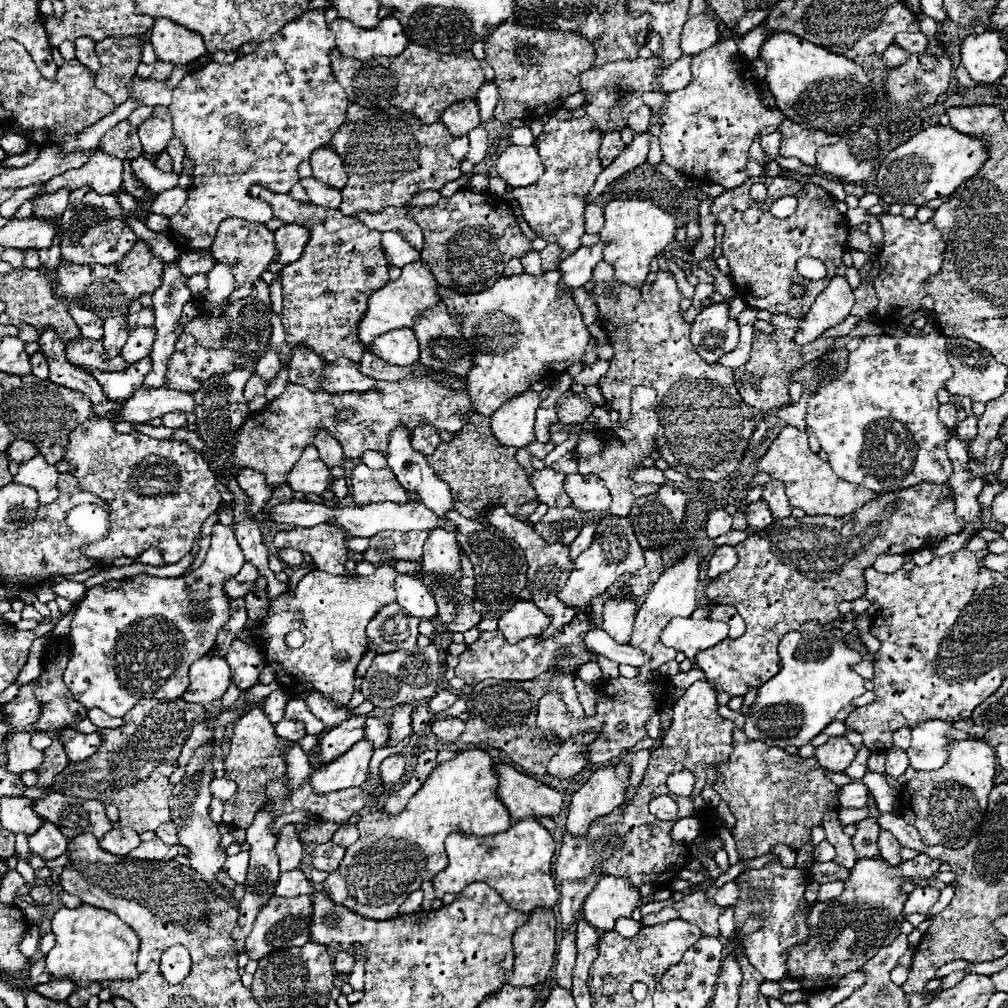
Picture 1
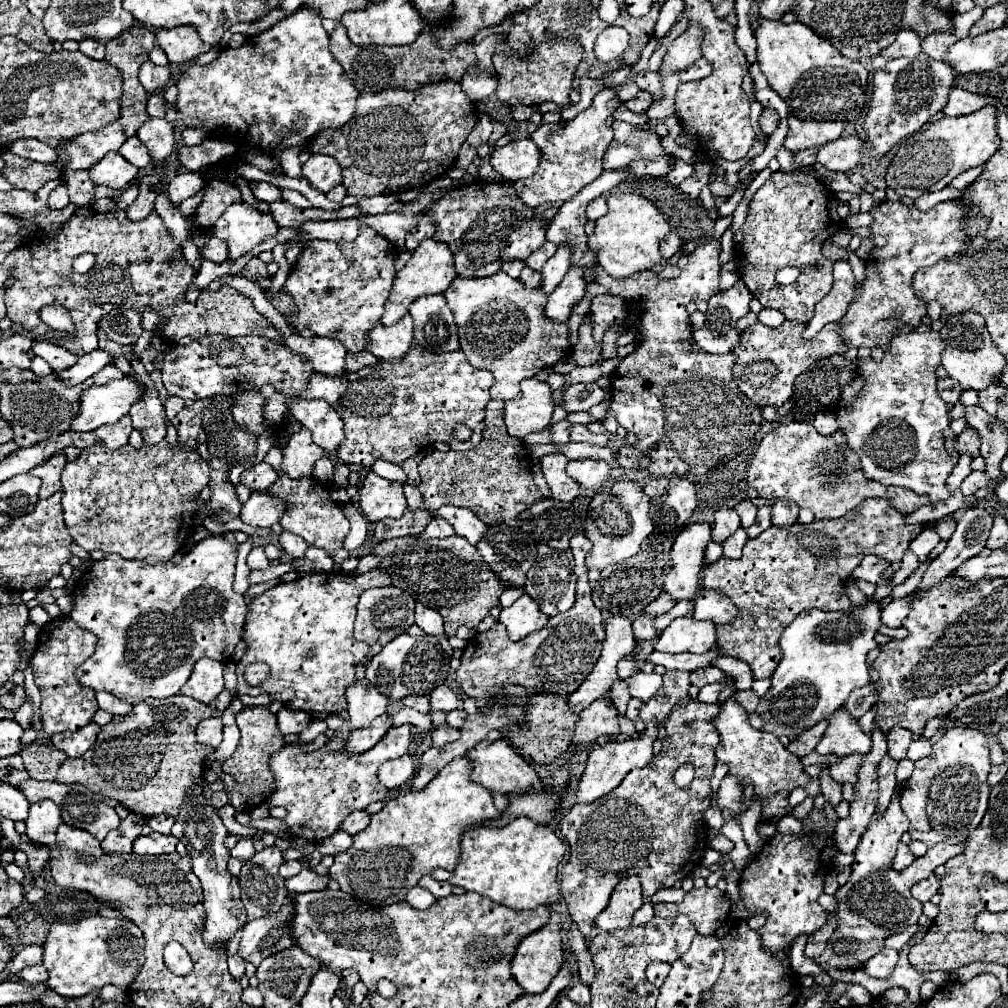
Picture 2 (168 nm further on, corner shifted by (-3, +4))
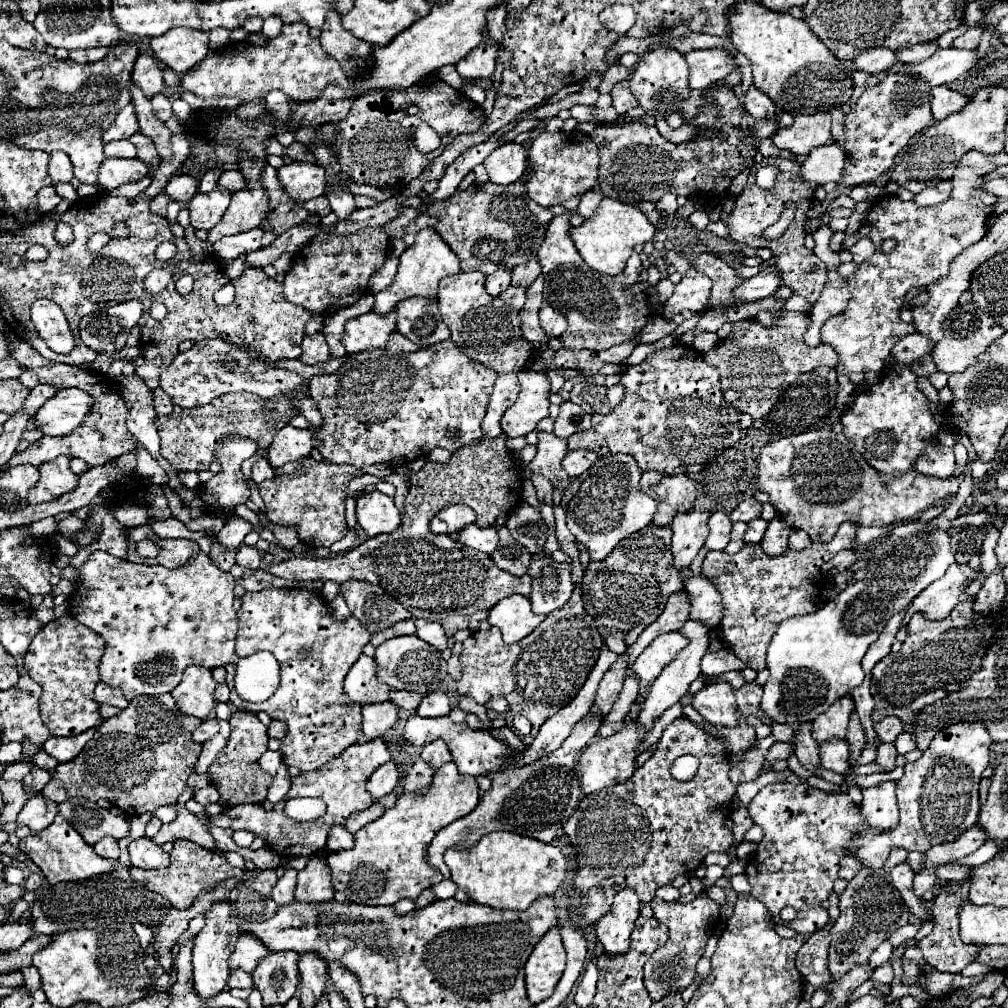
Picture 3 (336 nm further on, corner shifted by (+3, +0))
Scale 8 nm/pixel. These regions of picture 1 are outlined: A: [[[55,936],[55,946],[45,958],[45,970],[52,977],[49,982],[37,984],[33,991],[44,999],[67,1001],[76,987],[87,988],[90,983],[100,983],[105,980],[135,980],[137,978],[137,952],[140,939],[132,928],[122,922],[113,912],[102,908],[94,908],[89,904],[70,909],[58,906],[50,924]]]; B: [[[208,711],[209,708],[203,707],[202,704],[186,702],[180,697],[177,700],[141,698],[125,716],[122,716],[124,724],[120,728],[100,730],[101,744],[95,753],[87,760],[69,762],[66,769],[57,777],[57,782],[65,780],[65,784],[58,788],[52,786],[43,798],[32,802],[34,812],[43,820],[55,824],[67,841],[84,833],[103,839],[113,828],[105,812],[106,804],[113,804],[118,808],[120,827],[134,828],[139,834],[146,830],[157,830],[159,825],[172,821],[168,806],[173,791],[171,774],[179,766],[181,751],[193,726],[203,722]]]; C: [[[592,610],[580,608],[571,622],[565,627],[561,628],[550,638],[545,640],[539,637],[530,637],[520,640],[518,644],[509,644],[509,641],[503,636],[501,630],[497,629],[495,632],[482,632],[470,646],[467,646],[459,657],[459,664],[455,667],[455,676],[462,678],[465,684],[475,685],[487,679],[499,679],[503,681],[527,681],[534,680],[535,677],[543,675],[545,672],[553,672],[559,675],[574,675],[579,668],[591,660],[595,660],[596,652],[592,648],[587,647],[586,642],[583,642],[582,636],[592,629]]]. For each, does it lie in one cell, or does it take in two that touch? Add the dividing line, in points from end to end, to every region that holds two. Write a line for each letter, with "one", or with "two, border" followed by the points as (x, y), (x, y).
A: two, border (52, 979), (68, 978), (76, 986)
B: two, border (51, 789), (55, 790), (58, 788), (64, 793), (81, 798), (98, 799), (105, 804)
C: one

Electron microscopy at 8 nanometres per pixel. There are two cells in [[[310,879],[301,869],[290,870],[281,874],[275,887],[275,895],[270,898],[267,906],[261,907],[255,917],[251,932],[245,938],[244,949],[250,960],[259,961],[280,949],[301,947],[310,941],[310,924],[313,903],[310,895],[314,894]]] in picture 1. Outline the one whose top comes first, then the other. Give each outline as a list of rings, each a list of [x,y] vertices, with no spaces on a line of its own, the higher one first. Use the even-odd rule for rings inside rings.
[[[301,869],[282,873],[275,887],[275,895],[283,897],[310,896],[315,891],[310,879],[306,878]]]
[[[274,895],[271,897],[267,906],[261,907],[259,915],[255,917],[251,932],[245,938],[244,949],[247,950],[250,960],[259,961],[280,949],[301,947],[309,943],[312,913],[313,903],[310,896]]]

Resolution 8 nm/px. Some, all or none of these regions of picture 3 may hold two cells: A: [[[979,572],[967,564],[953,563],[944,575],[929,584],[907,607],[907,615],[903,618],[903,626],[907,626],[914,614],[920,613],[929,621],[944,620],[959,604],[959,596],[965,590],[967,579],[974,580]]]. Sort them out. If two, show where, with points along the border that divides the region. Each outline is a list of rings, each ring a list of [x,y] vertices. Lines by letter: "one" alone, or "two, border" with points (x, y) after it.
A: one

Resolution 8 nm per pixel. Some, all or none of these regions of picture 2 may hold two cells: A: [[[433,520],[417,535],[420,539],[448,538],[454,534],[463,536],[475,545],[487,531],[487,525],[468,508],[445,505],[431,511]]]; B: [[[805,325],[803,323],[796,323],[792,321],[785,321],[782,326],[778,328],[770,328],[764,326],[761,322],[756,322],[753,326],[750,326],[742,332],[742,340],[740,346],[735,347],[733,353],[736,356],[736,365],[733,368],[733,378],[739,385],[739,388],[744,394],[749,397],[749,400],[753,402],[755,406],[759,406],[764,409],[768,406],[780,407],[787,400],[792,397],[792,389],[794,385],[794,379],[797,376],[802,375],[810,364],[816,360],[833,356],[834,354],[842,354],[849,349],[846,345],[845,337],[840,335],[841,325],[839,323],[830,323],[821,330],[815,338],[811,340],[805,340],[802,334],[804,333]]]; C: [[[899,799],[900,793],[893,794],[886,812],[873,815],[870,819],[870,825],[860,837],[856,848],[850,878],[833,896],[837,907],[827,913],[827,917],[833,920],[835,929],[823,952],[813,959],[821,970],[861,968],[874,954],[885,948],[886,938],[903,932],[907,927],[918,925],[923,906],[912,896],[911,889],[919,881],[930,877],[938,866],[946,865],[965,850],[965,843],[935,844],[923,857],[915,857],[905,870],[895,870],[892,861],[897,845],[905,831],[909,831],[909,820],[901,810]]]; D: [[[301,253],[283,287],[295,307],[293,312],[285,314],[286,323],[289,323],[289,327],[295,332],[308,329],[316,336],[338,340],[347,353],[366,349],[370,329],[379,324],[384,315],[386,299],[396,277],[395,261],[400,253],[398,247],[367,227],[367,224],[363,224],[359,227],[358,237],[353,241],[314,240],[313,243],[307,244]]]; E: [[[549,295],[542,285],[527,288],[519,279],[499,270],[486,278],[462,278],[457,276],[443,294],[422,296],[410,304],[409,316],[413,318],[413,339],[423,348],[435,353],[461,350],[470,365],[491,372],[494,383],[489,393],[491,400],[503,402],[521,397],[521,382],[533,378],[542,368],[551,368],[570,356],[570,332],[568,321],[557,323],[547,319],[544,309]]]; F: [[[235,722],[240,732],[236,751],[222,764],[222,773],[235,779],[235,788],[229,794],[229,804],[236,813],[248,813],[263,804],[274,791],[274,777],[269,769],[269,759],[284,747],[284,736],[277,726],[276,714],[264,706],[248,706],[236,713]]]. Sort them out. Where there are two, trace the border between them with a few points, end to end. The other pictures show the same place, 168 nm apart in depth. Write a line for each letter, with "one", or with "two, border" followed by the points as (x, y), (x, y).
A: two, border (433, 519), (445, 519), (453, 527), (455, 533)
B: one
C: one
D: one
E: two, border (444, 295), (457, 329), (458, 342), (461, 349)
F: one

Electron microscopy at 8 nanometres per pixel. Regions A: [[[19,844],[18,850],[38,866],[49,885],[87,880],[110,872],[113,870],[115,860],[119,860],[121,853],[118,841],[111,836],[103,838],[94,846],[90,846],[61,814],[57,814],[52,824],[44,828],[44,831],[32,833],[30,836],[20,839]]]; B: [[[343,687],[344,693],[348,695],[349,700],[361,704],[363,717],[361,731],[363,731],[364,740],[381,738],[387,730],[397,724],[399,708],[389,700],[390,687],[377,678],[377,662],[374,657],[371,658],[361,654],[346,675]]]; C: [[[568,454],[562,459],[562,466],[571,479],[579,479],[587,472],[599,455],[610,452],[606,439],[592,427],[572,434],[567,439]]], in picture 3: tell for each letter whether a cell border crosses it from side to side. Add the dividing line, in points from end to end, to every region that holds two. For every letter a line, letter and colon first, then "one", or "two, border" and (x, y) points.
A: two, border (93, 846), (92, 848), (98, 854), (114, 861)
B: two, border (388, 700), (365, 703), (361, 707)
C: two, border (569, 451), (587, 448), (592, 449), (598, 455)

